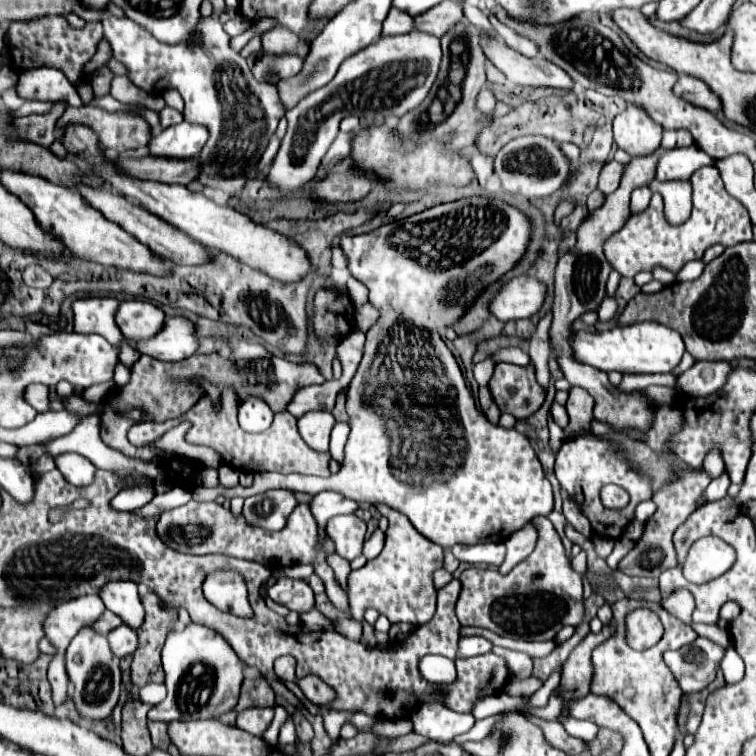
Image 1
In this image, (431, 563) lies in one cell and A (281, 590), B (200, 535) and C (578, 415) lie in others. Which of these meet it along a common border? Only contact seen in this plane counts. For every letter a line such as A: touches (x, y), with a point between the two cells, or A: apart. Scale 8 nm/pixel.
A: apart
B: touches (348, 601)
C: apart

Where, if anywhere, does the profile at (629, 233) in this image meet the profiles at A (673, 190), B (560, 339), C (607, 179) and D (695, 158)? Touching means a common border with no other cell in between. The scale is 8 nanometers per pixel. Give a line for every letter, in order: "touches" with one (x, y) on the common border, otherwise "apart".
A: touches (663, 206)
B: touches (608, 238)
C: apart
D: touches (698, 169)

